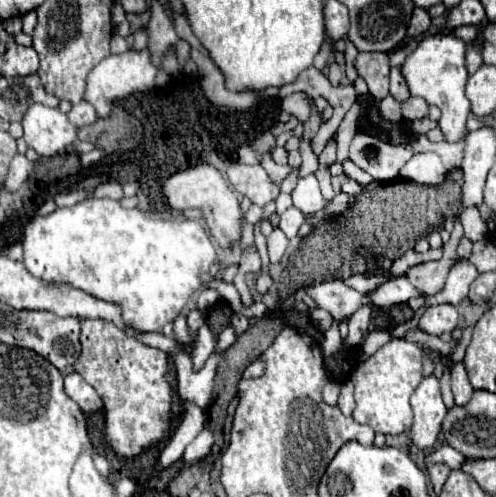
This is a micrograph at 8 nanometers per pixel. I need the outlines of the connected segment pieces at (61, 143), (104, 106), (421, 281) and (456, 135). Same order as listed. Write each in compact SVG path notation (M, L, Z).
M41 103L31 105L23 117L23 139L41 157L61 153L69 143L77 139L77 127L73 127L65 113L45 107Z
M125 51L121 55L109 55L99 65L95 65L91 69L91 73L87 75L87 87L85 87L83 99L89 101L91 105L95 105L97 117L105 119L105 117L109 117L109 109L115 99L123 99L131 93L153 89L155 75L157 75L157 69L151 63L147 51L141 51L141 53L139 51Z
M445 257L445 261L431 261L431 263L423 263L423 265L415 265L407 271L407 279L425 295L431 297L435 293L439 293L445 285L447 273L451 269L455 261L451 261L449 257Z
M427 35L419 41L415 51L411 51L401 67L401 73L407 81L411 95L423 97L429 105L437 105L441 109L439 127L447 143L457 143L465 135L465 121L471 113L471 105L465 97L465 83L467 83L467 69L465 69L465 51L467 43L451 37L451 35Z

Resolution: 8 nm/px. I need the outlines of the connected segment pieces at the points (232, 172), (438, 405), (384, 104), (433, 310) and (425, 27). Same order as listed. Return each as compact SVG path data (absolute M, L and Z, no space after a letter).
M233 163L227 171L227 177L241 195L249 197L259 207L267 205L269 201L275 201L281 191L281 187L271 181L271 177L261 165Z
M427 375L421 379L419 387L411 395L411 407L415 413L411 441L415 447L425 451L435 445L437 435L441 433L441 421L447 413L447 407L441 399L439 379L435 375Z
M387 95L387 97L379 103L379 111L381 111L383 119L387 119L387 121L391 121L391 123L397 123L397 121L403 119L403 117L401 117L401 103L395 101L391 95Z
M449 303L431 305L419 317L417 327L429 335L441 335L441 333L451 331L457 325L457 319L459 319L459 313L455 305L449 305Z
M415 7L413 11L413 17L409 21L409 29L407 29L407 35L411 39L417 39L417 37L423 37L427 31L429 31L429 25L431 25L431 19L429 19L429 13L421 7Z

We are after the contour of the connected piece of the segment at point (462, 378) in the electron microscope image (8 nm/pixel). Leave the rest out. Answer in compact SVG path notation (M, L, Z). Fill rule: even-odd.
M457 361L453 365L453 369L451 369L451 389L453 389L457 405L465 405L469 401L471 393L473 393L473 387L469 383L469 377L467 377L463 361Z

